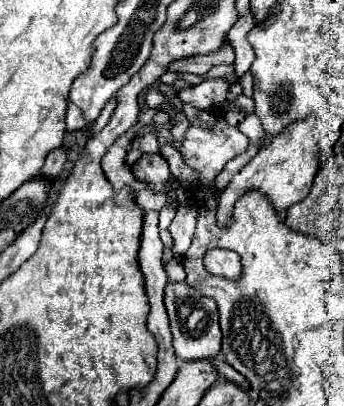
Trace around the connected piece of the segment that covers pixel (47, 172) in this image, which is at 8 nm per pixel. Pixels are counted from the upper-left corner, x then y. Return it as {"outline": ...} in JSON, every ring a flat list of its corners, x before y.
{"outline":[[59,147,59,149,53,149,53,151,47,155,47,159,45,159,45,165,43,165,43,169,39,171,39,175,37,175,37,177,55,179,55,177,61,173,61,169,63,169,63,163,65,163,65,159,67,159,67,155,65,155,65,149,63,149,63,147]]}

